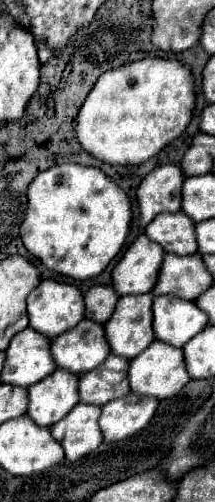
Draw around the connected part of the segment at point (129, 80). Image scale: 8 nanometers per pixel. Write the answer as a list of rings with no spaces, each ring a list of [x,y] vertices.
[[[148,57],[106,71],[76,115],[76,143],[110,165],[140,165],[180,137],[194,109],[194,79],[180,61]]]

